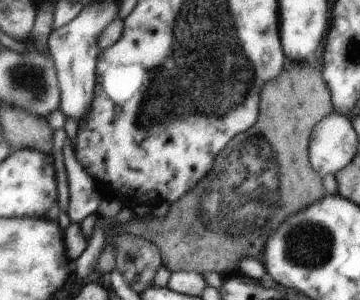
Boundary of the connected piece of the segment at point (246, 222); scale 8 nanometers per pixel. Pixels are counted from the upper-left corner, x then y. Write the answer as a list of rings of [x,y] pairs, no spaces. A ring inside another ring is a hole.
[[[289,61],[289,69],[281,73],[281,81],[265,85],[265,93],[261,93],[261,121],[252,125],[249,133],[240,133],[225,144],[214,167],[197,186],[174,201],[162,219],[146,215],[144,222],[138,222],[134,215],[127,224],[116,227],[111,233],[129,232],[153,242],[159,250],[162,265],[170,273],[181,270],[202,275],[215,272],[223,277],[238,272],[241,256],[251,254],[262,261],[264,245],[272,231],[293,212],[301,211],[323,196],[321,179],[308,160],[308,144],[315,125],[331,112],[331,104],[331,93],[327,91],[319,69],[311,69],[307,63]]]

